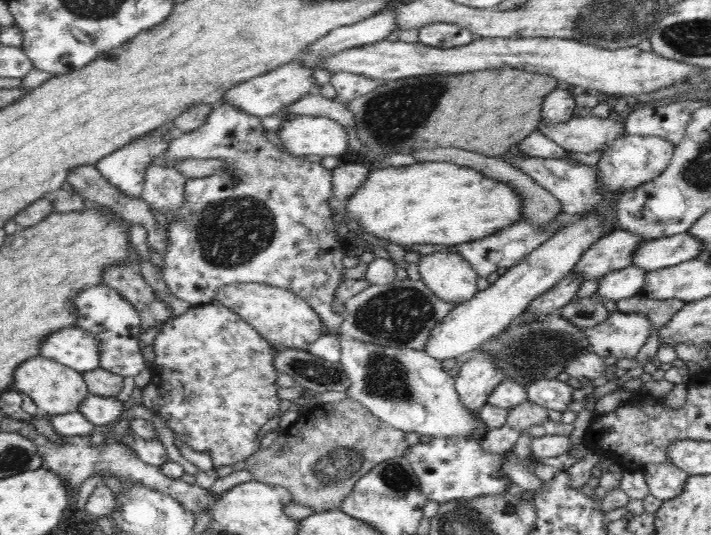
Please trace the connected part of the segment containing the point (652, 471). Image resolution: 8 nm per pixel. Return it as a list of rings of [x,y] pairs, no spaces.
[[[650,463],[642,471],[651,495],[663,501],[680,494],[689,477],[687,472],[668,463]]]

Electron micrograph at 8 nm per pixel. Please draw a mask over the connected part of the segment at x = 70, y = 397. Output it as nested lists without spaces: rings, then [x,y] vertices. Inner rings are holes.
[[[39,354],[21,362],[13,374],[11,389],[28,394],[39,412],[48,415],[61,415],[77,410],[80,402],[89,395],[81,373],[69,366],[44,358]]]

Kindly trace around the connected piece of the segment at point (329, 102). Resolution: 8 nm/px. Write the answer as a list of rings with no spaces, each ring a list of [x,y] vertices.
[[[319,92],[305,94],[285,108],[285,118],[295,115],[327,116],[340,123],[346,132],[348,128],[355,130],[353,112],[338,100],[328,99]]]

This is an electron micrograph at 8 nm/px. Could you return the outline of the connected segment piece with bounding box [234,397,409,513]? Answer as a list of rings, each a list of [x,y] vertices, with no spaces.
[[[347,397],[341,401],[307,409],[288,427],[288,430],[282,432],[273,444],[256,451],[234,469],[248,469],[252,472],[252,480],[287,488],[293,502],[313,508],[316,513],[319,513],[338,509],[344,498],[353,491],[358,480],[368,474],[372,467],[391,458],[404,457],[408,447],[406,432],[382,422],[361,402]]]

